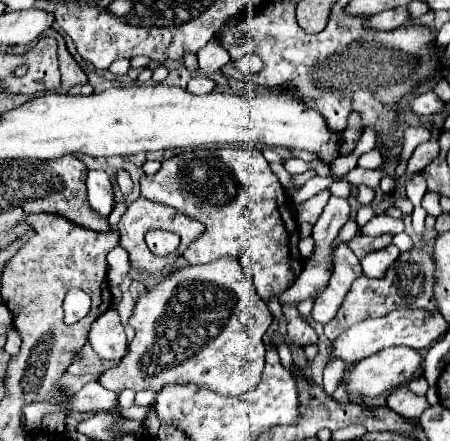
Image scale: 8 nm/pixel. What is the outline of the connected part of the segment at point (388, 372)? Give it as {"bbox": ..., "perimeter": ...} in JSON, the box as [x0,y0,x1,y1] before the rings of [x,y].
{"bbox":[343,347,421,397],"perimeter":[[[387,347],[371,357],[365,357],[363,361],[357,361],[347,373],[343,375],[345,391],[355,397],[377,397],[381,393],[391,391],[393,387],[399,387],[407,383],[421,367],[421,355],[415,349],[409,347]]]}

